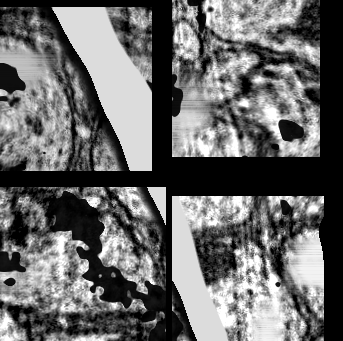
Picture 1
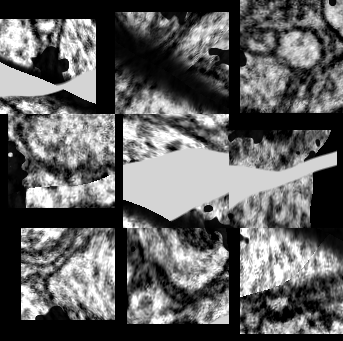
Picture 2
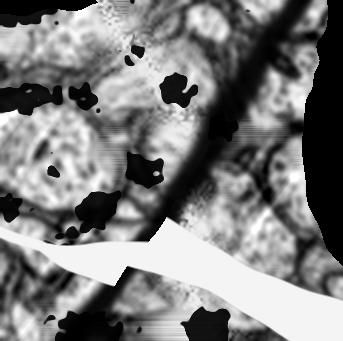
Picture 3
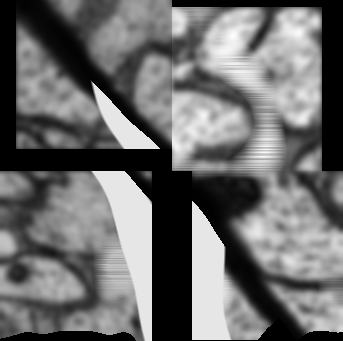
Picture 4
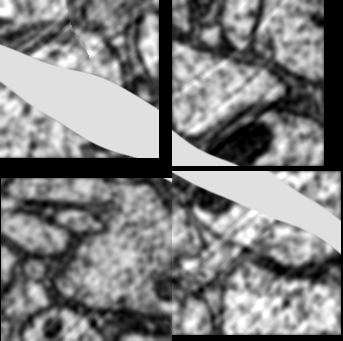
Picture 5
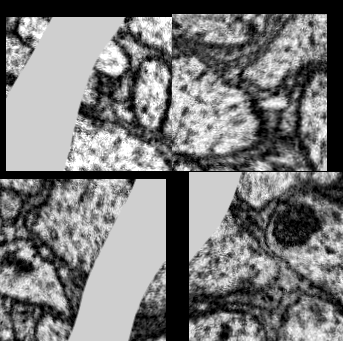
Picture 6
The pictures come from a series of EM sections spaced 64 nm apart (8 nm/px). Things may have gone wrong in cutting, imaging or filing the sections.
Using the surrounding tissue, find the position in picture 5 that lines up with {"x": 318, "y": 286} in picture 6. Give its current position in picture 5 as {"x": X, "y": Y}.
{"x": 255, "y": 249}

